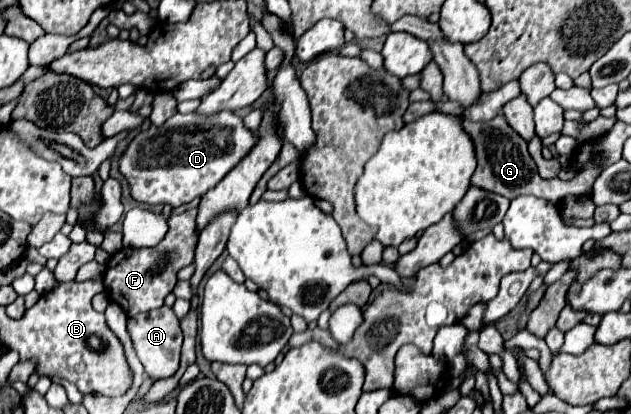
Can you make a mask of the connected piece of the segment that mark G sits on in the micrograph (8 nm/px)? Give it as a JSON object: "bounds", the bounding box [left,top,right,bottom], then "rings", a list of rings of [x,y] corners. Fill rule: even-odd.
{"bounds":[463,113,603,203],"rings":[[[501,113],[491,121],[471,121],[469,117],[465,117],[463,129],[469,133],[469,137],[475,143],[477,169],[471,177],[471,185],[491,191],[491,193],[497,193],[497,195],[503,195],[507,199],[515,199],[519,195],[533,195],[533,197],[549,199],[551,203],[561,203],[569,195],[579,195],[579,193],[589,191],[589,187],[593,185],[593,181],[601,173],[603,159],[599,157],[599,165],[595,165],[595,161],[591,161],[589,167],[579,171],[571,181],[541,179],[541,175],[537,173],[535,161],[531,159],[531,155],[527,151],[527,143],[523,143],[523,139],[519,139],[519,135],[505,123],[505,117]]]}

